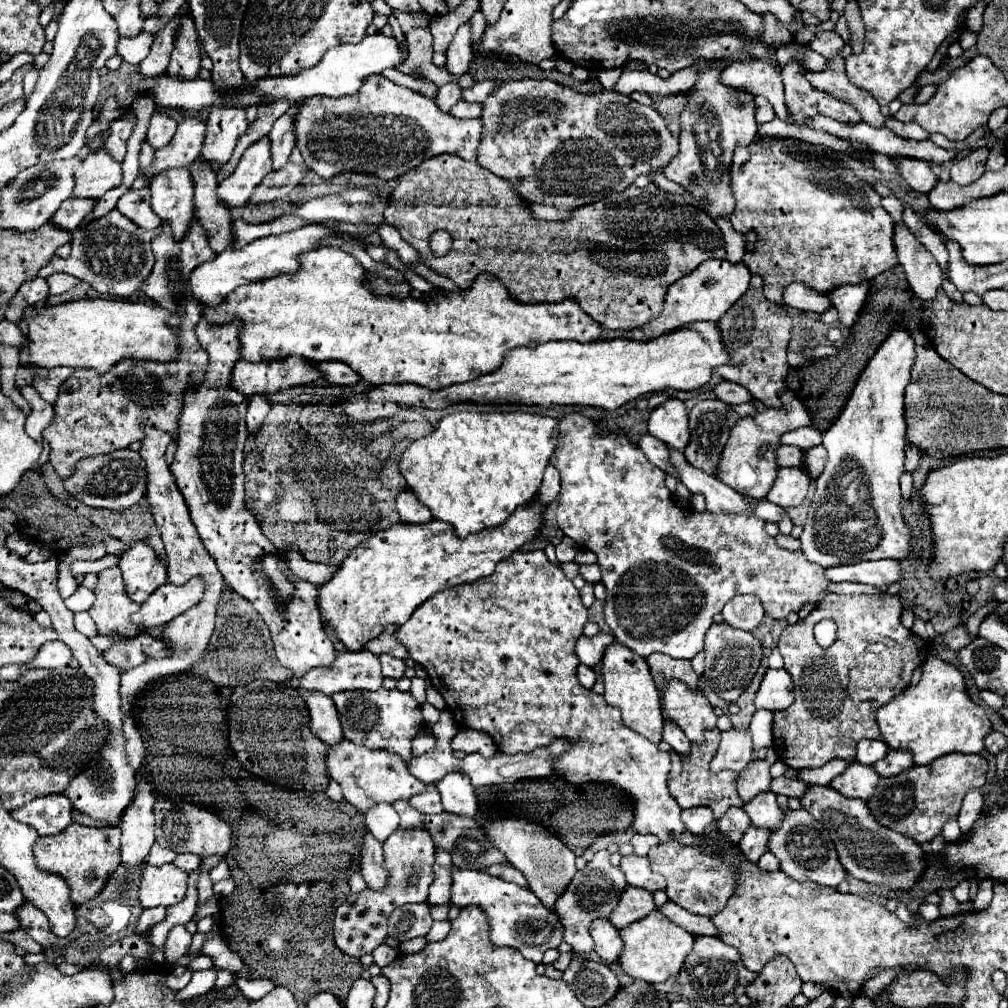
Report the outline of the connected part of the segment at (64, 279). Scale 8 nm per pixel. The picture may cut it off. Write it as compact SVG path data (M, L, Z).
M64 273L54 275L54 277L46 279L46 281L48 281L48 285L50 285L50 295L60 295L60 293L72 289L72 287L78 283L78 279L74 279L72 275L64 275Z

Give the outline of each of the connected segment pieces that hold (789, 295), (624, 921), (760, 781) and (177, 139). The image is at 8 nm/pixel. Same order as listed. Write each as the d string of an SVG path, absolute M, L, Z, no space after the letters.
M792 283L784 291L784 303L800 311L816 311L816 313L824 313L832 307L832 301L824 293L818 293L802 283Z
M626 887L626 893L622 893L618 909L610 915L610 923L616 929L624 929L626 925L644 919L654 909L654 899L650 891L638 889L638 887Z
M770 747L764 761L756 761L754 765L750 765L748 769L742 771L742 781L738 781L738 795L742 797L744 803L754 799L758 793L770 791L770 781L772 781L770 767L776 761L778 761L778 755Z
M184 117L178 123L176 135L172 137L170 145L156 151L156 163L150 171L146 171L148 177L154 173L162 173L172 167L190 167L202 157L202 145L206 135L206 119L200 117Z

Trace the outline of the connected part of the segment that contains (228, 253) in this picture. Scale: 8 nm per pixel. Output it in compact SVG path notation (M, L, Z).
M312 223L312 225L304 225L300 229L282 233L282 235L268 235L262 239L256 239L252 243L248 243L242 249L226 249L222 253L216 255L214 261L202 263L198 265L192 275L190 275L190 287L194 293L194 299L202 305L202 307L218 307L236 287L248 285L248 283L258 283L282 273L296 273L300 269L300 261L298 257L308 253L308 251L316 251L322 247L322 241L328 237L338 237L342 241L352 241L356 245L360 245L362 249L368 249L370 243L362 237L354 237L350 233L342 233L342 231L334 231L322 223Z

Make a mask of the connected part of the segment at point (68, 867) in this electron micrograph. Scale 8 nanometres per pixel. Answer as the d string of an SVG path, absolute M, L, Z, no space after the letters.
M70 823L64 831L38 839L34 843L34 857L40 869L62 875L72 889L74 905L82 905L104 889L106 879L120 865L120 829L118 825L86 827Z

